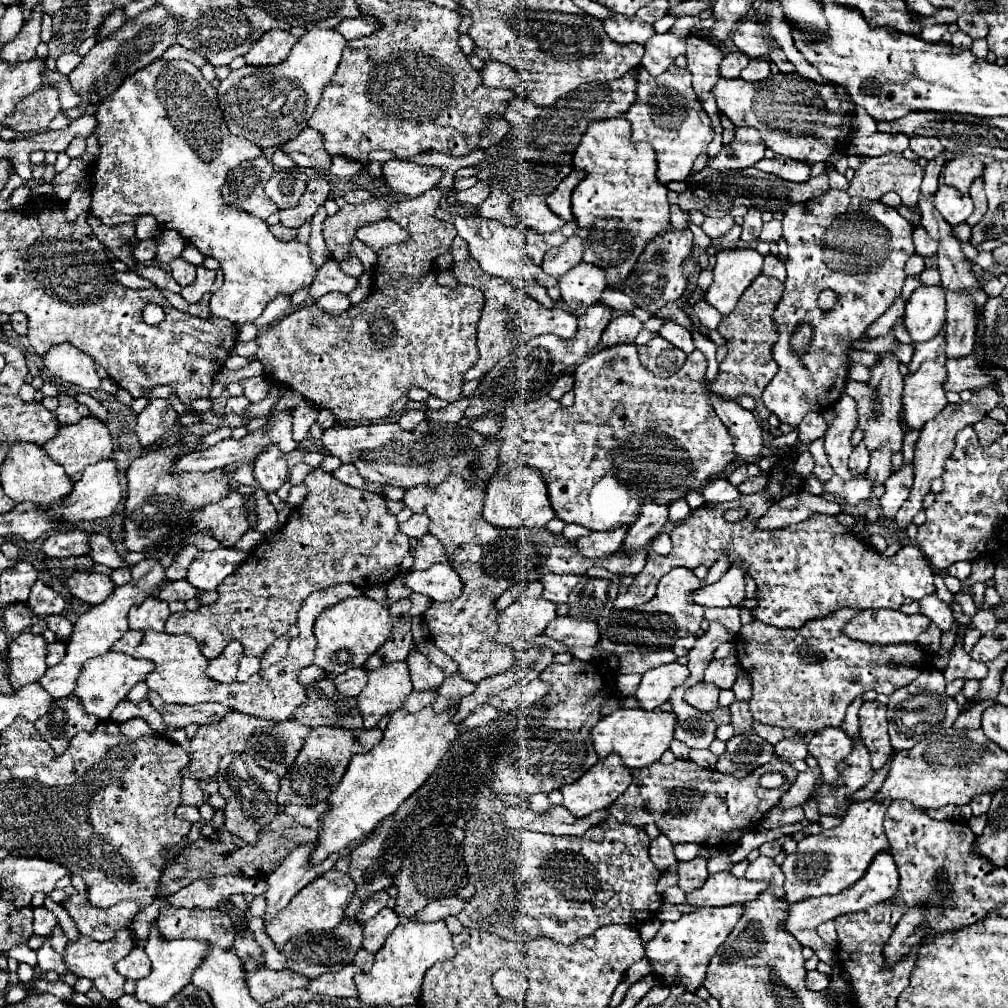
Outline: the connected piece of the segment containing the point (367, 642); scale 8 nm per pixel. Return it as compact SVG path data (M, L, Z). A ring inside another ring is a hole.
M365 595L345 599L335 607L325 609L315 621L317 649L313 663L319 665L329 675L341 675L349 669L363 667L363 663L387 641L391 629L393 629L393 621L389 611L379 603L375 603L373 599Z

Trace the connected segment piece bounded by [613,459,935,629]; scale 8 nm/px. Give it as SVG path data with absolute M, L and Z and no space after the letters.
M779 459L771 469L771 473L777 477L769 477L769 481L761 493L739 497L737 505L749 505L749 509L751 509L751 515L739 523L729 523L723 519L723 511L735 503L715 505L721 511L691 511L685 517L685 521L671 531L671 541L673 541L671 553L669 555L649 553L645 569L635 577L635 583L629 585L629 589L619 589L617 599L613 601L613 607L615 609L627 609L627 607L647 603L655 597L655 589L657 589L659 579L663 575L667 575L673 567L687 567L687 569L695 569L699 565L711 567L713 561L717 561L717 557L721 557L721 553L725 553L729 557L731 565L739 565L757 583L759 601L753 613L754 618L765 625L773 625L779 629L799 629L807 621L813 621L817 617L825 617L825 615L829 615L837 609L843 609L843 607L851 607L851 609L899 609L903 605L903 601L909 597L921 599L925 595L935 593L933 571L931 571L929 563L925 561L921 549L913 543L905 545L893 557L885 559L885 557L879 557L879 553L875 551L875 547L869 541L865 541L865 539L861 541L853 529L839 525L835 517L819 515L819 513L809 517L807 521L797 523L797 525L787 525L787 527L771 529L771 531L757 529L757 521L767 513L769 505L781 501L791 491L799 491L805 487L803 477L789 477L789 475L795 475L793 463L795 461L791 461L791 459Z

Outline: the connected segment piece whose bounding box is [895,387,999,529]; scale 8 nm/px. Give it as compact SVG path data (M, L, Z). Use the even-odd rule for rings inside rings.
M983 387L983 389L973 393L971 401L967 401L967 403L963 403L963 401L961 403L947 403L945 409L937 417L933 417L931 421L925 423L925 427L921 431L921 437L919 437L919 441L915 445L915 459L913 459L915 483L911 487L911 493L909 493L907 501L901 505L901 509L895 515L895 521L897 521L897 525L901 529L905 529L913 521L915 513L919 513L923 509L923 497L925 497L925 493L929 493L931 479L941 477L943 463L951 455L951 451L955 447L955 433L961 431L967 425L975 425L977 421L981 421L987 415L987 409L995 409L997 405L999 405L999 393L995 391L995 387Z

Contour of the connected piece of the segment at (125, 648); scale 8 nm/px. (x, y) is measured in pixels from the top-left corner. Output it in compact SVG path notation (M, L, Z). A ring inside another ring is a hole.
M129 629L123 637L121 637L121 641L117 641L115 645L113 645L113 649L111 651L121 651L121 653L127 653L127 655L133 655L133 649L141 643L141 631L133 631L133 629Z

